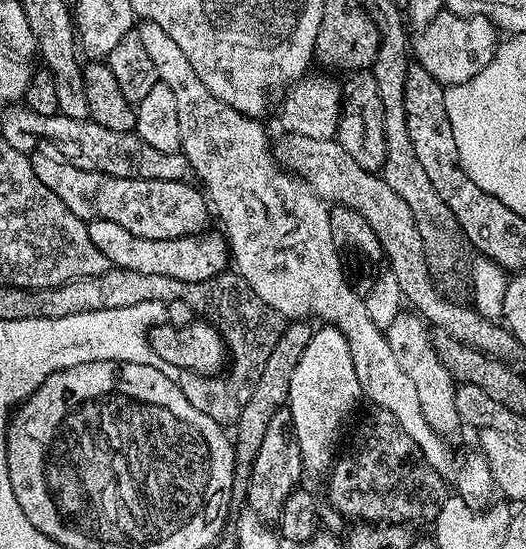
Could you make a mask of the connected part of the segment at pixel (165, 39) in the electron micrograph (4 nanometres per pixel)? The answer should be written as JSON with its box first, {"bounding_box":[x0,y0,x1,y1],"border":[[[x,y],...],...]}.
{"bounding_box":[135,21,495,503],"border":[[[141,21],[136,26],[135,32],[139,35],[139,43],[143,43],[143,47],[147,50],[151,63],[155,63],[158,82],[171,87],[171,92],[175,94],[179,115],[180,152],[185,154],[196,180],[203,186],[203,192],[216,218],[218,215],[225,227],[223,236],[228,244],[236,272],[240,273],[243,279],[247,279],[247,283],[255,291],[255,295],[263,299],[263,303],[270,305],[282,317],[286,319],[318,317],[318,322],[334,325],[345,336],[351,347],[351,359],[355,363],[355,373],[359,375],[362,394],[366,398],[370,397],[376,408],[386,409],[391,411],[391,415],[395,415],[399,427],[403,427],[403,431],[407,431],[407,435],[415,439],[427,463],[435,467],[435,471],[439,471],[439,475],[452,488],[453,485],[457,488],[454,489],[456,496],[470,503],[488,502],[490,500],[488,497],[495,493],[495,486],[487,459],[480,451],[473,451],[461,462],[457,462],[457,457],[449,446],[450,442],[439,436],[431,427],[431,423],[427,423],[427,419],[423,417],[423,407],[419,405],[419,391],[415,391],[411,378],[403,371],[403,367],[399,367],[399,359],[395,359],[391,351],[386,330],[379,328],[375,319],[367,315],[364,296],[352,289],[354,286],[342,266],[341,256],[337,254],[335,239],[331,239],[330,206],[322,201],[319,195],[315,195],[315,191],[303,178],[293,176],[289,170],[281,166],[273,155],[271,137],[269,141],[258,118],[243,115],[235,111],[235,107],[227,107],[223,99],[215,99],[215,95],[211,95],[211,91],[203,87],[203,79],[195,75],[195,67],[191,67],[187,55],[183,55],[175,39],[171,39],[171,35],[163,31],[163,27],[159,27],[154,21]]]}

